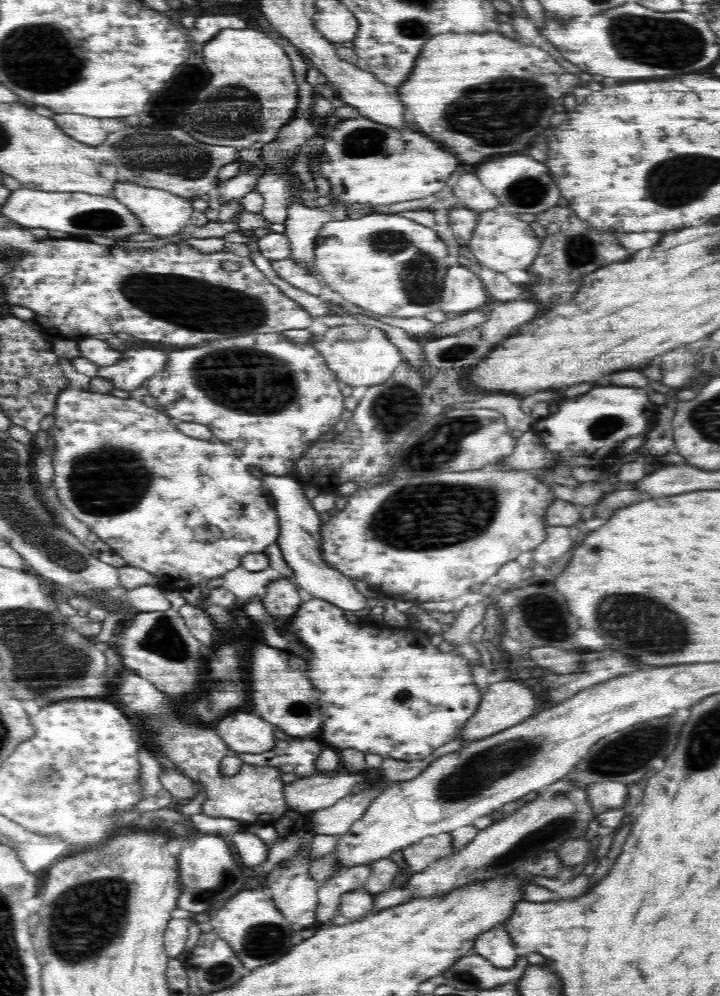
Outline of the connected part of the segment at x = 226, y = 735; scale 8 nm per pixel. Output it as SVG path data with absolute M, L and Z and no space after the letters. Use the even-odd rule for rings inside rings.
M234 712L230 716L222 717L215 729L229 747L229 751L240 755L268 752L276 740L275 726L250 712Z

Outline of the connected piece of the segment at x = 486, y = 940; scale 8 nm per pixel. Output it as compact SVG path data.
M491 928L488 932L480 934L480 938L474 944L474 950L488 959L498 968L510 968L517 964L520 956L520 947L510 938L510 935L504 930L494 930Z

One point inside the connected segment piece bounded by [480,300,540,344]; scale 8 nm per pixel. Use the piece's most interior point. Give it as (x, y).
(502, 320)

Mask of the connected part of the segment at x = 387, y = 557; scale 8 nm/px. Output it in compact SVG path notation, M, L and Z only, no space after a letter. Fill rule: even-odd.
M483 466L480 470L468 470L468 472L444 472L444 474L428 474L428 476L412 476L412 478L400 478L400 480L388 481L370 487L368 490L357 488L349 497L343 509L334 510L328 521L320 527L321 557L323 563L330 568L339 570L344 576L367 582L373 589L380 590L384 597L402 598L402 600L426 601L457 601L463 596L465 590L470 590L474 584L484 584L490 576L494 576L506 562L514 560L520 553L534 550L540 546L546 538L547 527L546 513L548 505L556 499L547 484L541 482L540 471L524 470L498 470L496 466Z

